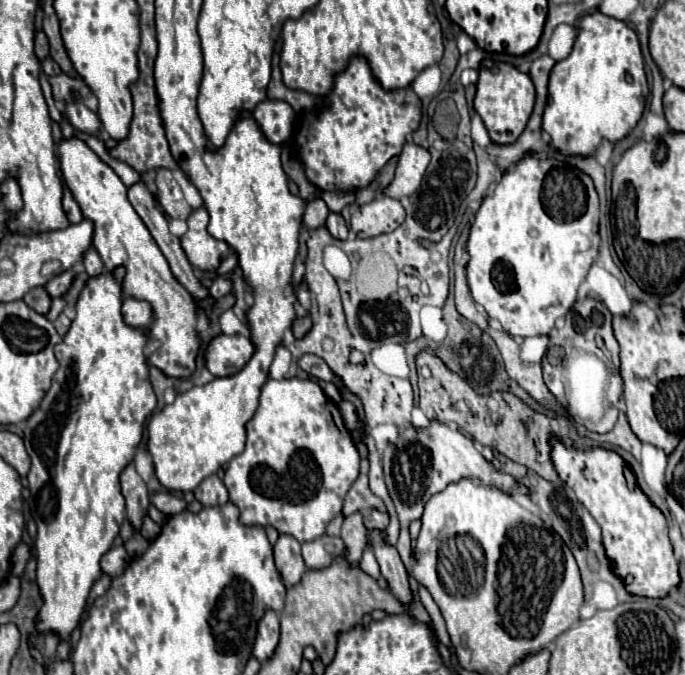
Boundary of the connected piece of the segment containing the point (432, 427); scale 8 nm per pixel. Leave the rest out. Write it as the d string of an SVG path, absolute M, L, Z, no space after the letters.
M431 420L427 428L413 428L407 426L399 432L397 444L387 444L383 452L383 474L389 496L397 508L401 534L397 540L397 552L405 566L411 566L411 538L409 538L409 524L419 520L425 504L431 496L445 490L449 484L459 482L461 478L483 480L495 484L497 488L513 488L519 494L527 494L527 488L517 484L517 480L509 474L501 474L493 470L493 466L475 450L473 442L465 438L459 430L451 430L447 424L439 420Z

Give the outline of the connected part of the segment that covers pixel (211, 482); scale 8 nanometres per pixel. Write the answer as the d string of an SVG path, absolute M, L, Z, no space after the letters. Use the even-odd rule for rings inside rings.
M207 476L197 488L195 488L195 498L203 504L203 506L223 506L229 502L227 496L227 488L223 484L223 480L219 476Z

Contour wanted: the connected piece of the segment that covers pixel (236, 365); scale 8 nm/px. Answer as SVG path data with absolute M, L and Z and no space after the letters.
M245 334L217 336L207 348L207 368L213 376L227 378L237 374L255 354L255 344Z

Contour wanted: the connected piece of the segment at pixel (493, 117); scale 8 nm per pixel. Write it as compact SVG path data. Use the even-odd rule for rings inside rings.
M491 60L481 62L475 94L475 110L477 114L481 114L487 132L495 144L513 144L521 136L521 132L527 126L529 114L533 112L533 102L535 102L535 86L527 74L519 72L511 64Z

